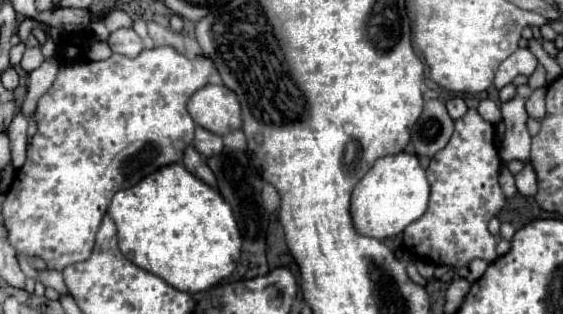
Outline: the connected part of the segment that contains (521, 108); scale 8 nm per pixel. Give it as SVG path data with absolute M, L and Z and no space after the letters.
M519 85L517 95L511 101L505 101L501 105L501 115L507 125L505 137L503 137L503 149L501 149L501 159L505 163L519 159L523 163L529 161L529 149L531 149L531 135L527 131L527 111L525 111L525 101L531 95L529 85Z

